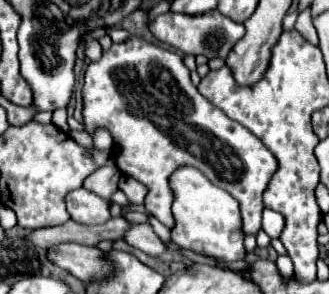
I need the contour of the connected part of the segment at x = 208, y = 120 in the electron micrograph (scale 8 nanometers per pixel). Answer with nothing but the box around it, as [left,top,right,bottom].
[82,37,278,235]

